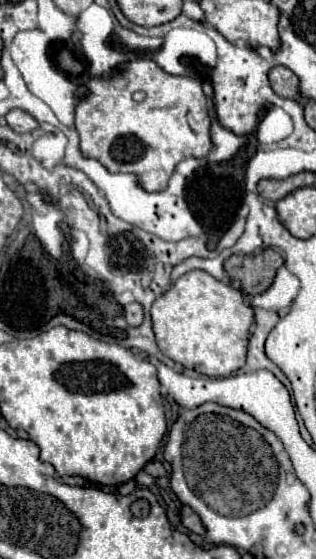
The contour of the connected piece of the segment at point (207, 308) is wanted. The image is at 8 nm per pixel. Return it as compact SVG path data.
M204 270L180 276L150 308L156 344L164 356L206 376L230 376L246 362L246 342L254 310L244 304L240 290L212 278Z

